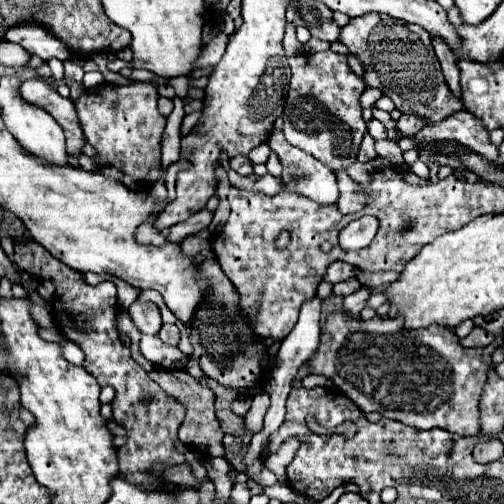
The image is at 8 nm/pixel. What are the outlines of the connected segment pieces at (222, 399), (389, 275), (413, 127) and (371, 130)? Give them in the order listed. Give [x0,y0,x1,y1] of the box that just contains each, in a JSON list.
[[201,379,237,411],[357,271,399,291],[397,115,425,137],[367,119,387,139]]

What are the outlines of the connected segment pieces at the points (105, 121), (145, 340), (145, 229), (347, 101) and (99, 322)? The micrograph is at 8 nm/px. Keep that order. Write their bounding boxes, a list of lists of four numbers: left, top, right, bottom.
[[75,81,165,183],[141,335,189,369],[137,215,165,245],[283,51,365,173],[15,233,185,489]]

